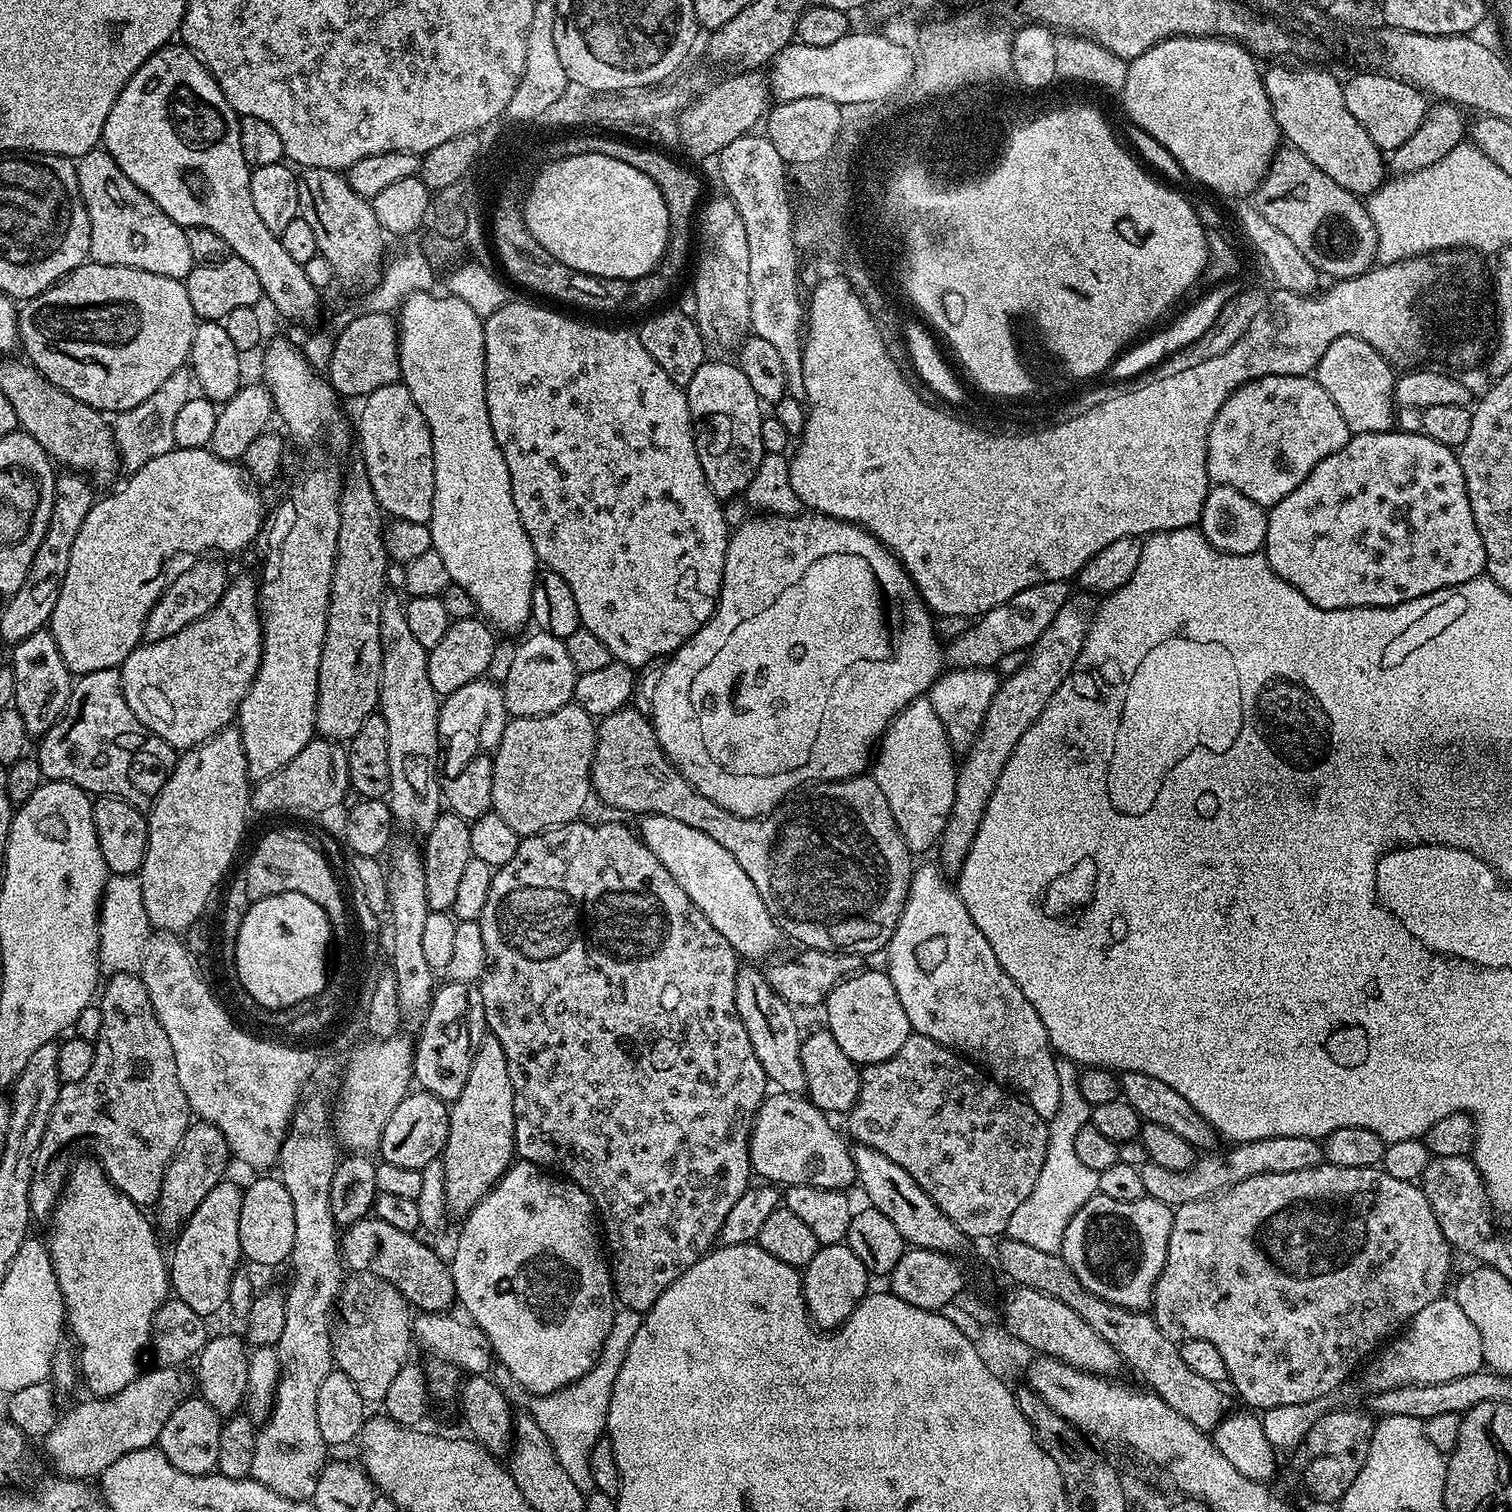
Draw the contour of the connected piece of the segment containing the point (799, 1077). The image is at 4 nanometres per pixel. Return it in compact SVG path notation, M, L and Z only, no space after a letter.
M740 966L736 969L736 1009L742 1026L746 1026L746 1034L750 1034L750 1046L754 1046L754 1054L758 1054L758 1062L762 1062L762 1070L768 1075L769 1085L781 1092L793 1094L807 1093L806 1070L802 1070L802 1054L800 1041L802 1031L796 1025L793 1005L779 996L768 984L768 977L756 966Z

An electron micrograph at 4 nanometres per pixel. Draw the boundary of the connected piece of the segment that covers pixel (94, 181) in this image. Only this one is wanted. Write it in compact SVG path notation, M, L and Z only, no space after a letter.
M102 146L91 148L86 154L82 154L76 161L76 177L78 178L78 190L82 194L82 202L88 211L90 222L90 250L88 251L91 263L113 264L114 266L130 266L138 270L146 270L150 274L162 274L175 280L184 280L192 273L194 261L190 254L190 242L185 229L178 226L170 217L156 205L150 197L114 162L114 158Z

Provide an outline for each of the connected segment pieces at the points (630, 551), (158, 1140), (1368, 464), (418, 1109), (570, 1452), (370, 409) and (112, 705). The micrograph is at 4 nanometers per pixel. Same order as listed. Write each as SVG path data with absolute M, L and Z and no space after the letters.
M512 298L509 299L506 306L502 306L502 310L494 310L494 314L490 314L484 320L484 361L486 362L484 381L486 382L486 410L490 414L490 430L494 430L494 438L502 450L502 458L506 458L506 466L510 470L510 490L514 494L514 506L518 506L518 518L534 546L537 561L547 571L562 574L562 578L566 578L566 586L570 586L570 591L574 594L574 602L578 602L578 614L582 627L590 630L590 634L594 634L594 638L600 639L606 645L606 650L610 650L613 661L620 661L628 664L633 670L640 670L643 664L648 664L651 660L658 659L659 656L667 658L678 651L716 611L720 590L726 584L728 567L730 527L728 528L728 520L724 517L725 505L712 493L706 482L706 474L702 474L702 462L698 458L696 449L696 435L692 433L692 415L688 405L687 391L681 385L674 383L664 373L662 366L658 366L658 362L654 362L654 358L650 358L650 354L646 354L646 346L642 346L639 335L633 329L631 332L628 328L603 328L600 324L583 324L580 320L571 320L570 317L555 312L555 310L560 311L555 307L552 308L543 308L540 304L527 304L524 300Z
M123 972L117 976L107 977L108 985L103 985L102 991L98 996L98 1006L102 1010L102 1034L94 1042L96 1053L94 1054L94 1066L86 1074L86 1078L78 1078L78 1082L70 1082L61 1087L58 1094L58 1102L54 1102L54 1114L50 1114L50 1122L46 1122L46 1134L42 1134L42 1146L38 1146L38 1154L34 1162L34 1178L30 1182L30 1208L33 1217L38 1221L47 1221L51 1217L52 1209L63 1191L64 1181L73 1163L72 1147L77 1144L80 1148L89 1148L91 1155L99 1160L104 1173L107 1174L109 1182L116 1187L126 1198L130 1198L134 1203L141 1206L155 1205L156 1199L160 1197L162 1190L162 1180L166 1178L168 1163L174 1158L182 1138L186 1134L190 1121L194 1113L188 1107L186 1094L182 1092L182 1082L178 1082L178 1066L174 1066L174 1050L170 1047L170 1038L166 1038L166 1030L162 1030L162 1022L154 1014L154 1006L150 1002L150 994L146 986L141 982L139 975L134 972Z
M1371 432L1370 434L1353 434L1338 450L1338 454L1330 454L1330 458L1322 458L1314 470L1310 470L1307 478L1298 485L1282 502L1267 509L1268 525L1262 551L1270 562L1272 572L1278 574L1290 586L1294 586L1314 606L1322 610L1342 610L1343 608L1389 608L1402 602L1410 602L1414 598L1422 598L1426 594L1434 594L1443 588L1458 586L1462 582L1470 582L1475 576L1485 575L1486 546L1482 546L1482 534L1478 534L1478 526L1474 522L1474 514L1470 510L1470 498L1466 494L1466 482L1462 474L1460 457L1453 449L1442 446L1442 442L1434 442L1434 438L1425 436L1423 432Z
M423 1090L409 1091L408 1096L402 1098L402 1102L398 1102L398 1110L390 1114L386 1130L382 1130L379 1159L385 1164L419 1169L428 1162L441 1159L448 1137L448 1110L449 1105L434 1094Z
M623 1306L617 1307L610 1334L606 1334L606 1342L590 1371L565 1388L545 1396L532 1396L526 1408L527 1415L538 1422L542 1434L546 1434L550 1446L554 1446L554 1454L558 1454L558 1463L562 1470L566 1470L570 1482L574 1482L574 1486L586 1494L594 1489L594 1478L590 1478L590 1450L594 1448L594 1442L605 1435L610 1394L622 1362L626 1362L626 1350L630 1350L630 1342L634 1342L634 1334L638 1334L641 1319L641 1313Z
M403 382L382 386L363 397L360 421L355 421L359 455L366 462L374 498L389 517L427 524L434 510L434 458L432 457L432 431L422 418L422 410L410 398Z
M119 668L83 673L73 683L64 715L46 735L39 737L38 744L38 759L45 781L70 782L93 797L117 796L138 809L145 807L144 796L155 798L159 794L178 759L177 749L158 738L158 734L154 734L146 726L142 726L134 710L130 710L122 690Z

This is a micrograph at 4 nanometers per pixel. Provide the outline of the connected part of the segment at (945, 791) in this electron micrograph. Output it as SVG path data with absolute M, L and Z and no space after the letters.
M922 695L910 702L888 723L888 729L878 741L874 752L874 763L870 768L872 779L878 782L878 790L886 794L886 803L890 805L890 814L894 814L894 822L906 842L908 851L913 854L924 852L940 839L940 831L944 829L946 818L950 814L950 806L956 789L957 761L952 761L954 745L948 739L948 731L942 726L938 714L934 714L934 706Z

